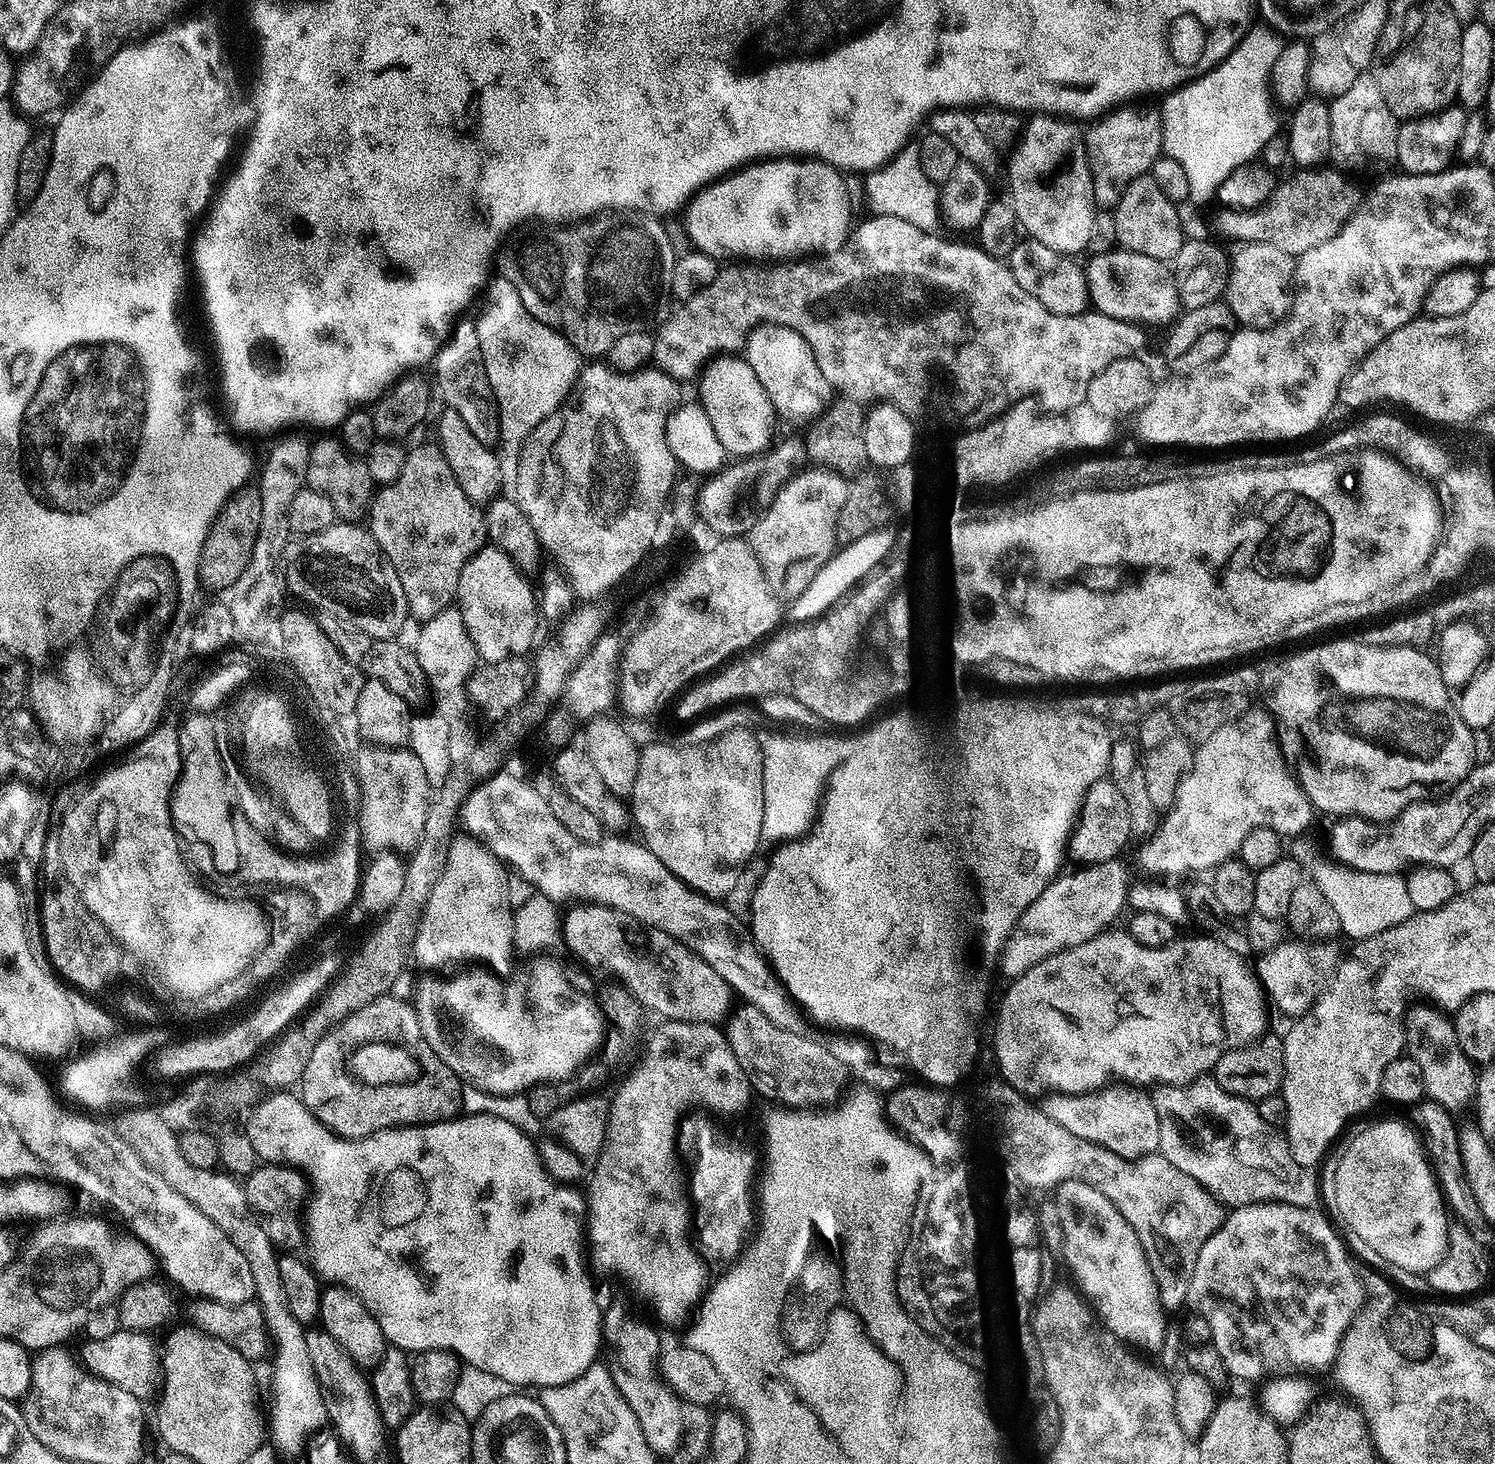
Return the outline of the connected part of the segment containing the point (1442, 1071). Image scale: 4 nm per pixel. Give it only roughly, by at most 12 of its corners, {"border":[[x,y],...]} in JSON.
{"border":[[1411,1005],[1405,1051],[1425,1097],[1448,1111],[1473,1101],[1478,1074],[1439,1007]]}

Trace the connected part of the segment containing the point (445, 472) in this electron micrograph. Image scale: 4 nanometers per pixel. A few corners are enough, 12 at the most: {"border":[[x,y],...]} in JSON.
{"border":[[439,443],[411,449],[366,524],[408,615],[455,601],[484,512]]}

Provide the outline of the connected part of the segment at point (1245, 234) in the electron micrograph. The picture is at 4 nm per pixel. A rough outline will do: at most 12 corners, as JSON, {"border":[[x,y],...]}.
{"border":[[1332,166],[1296,170],[1252,209],[1221,207],[1212,230],[1299,258],[1355,214]]}

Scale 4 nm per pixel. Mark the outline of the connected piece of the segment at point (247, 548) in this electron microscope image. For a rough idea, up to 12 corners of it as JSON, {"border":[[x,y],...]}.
{"border":[[260,490],[220,505],[198,549],[198,580],[227,590],[246,570]]}

